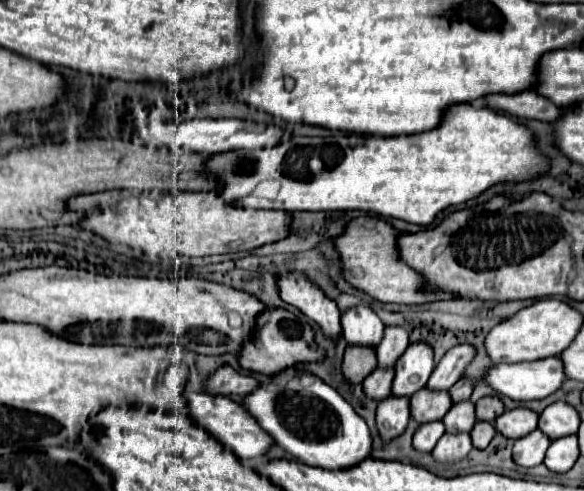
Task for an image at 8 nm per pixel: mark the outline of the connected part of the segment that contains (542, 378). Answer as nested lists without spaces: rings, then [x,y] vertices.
[[[544,358],[536,362],[496,364],[486,374],[488,384],[502,396],[512,400],[542,400],[568,380],[560,358]]]

